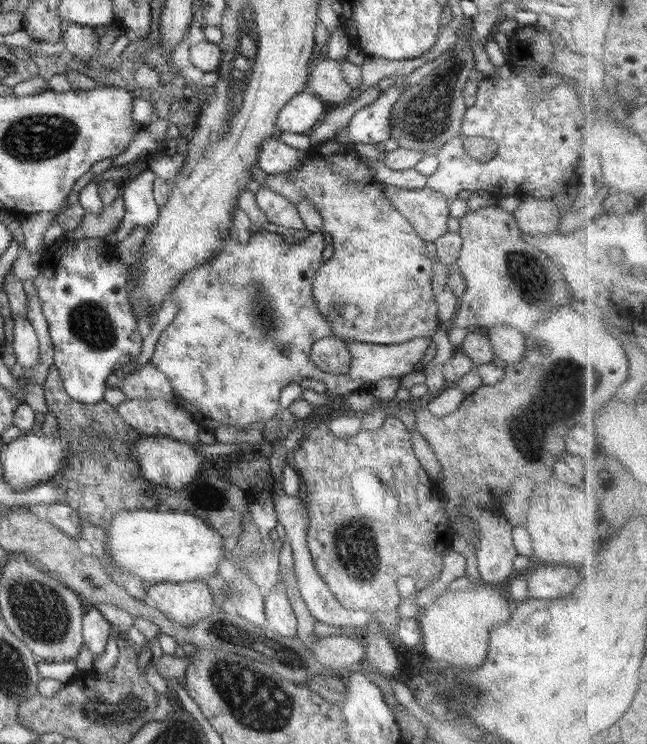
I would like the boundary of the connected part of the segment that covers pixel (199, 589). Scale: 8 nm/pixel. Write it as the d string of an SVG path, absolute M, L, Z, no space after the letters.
M206 581L154 583L147 584L146 589L151 604L168 620L182 626L192 626L217 609Z

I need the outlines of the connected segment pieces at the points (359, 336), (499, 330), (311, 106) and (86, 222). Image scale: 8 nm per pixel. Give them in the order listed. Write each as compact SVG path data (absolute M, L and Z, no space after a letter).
M327 140L322 144L317 144L316 147L308 148L307 155L303 160L303 163L299 164L299 167L292 169L287 173L271 174L266 177L266 181L257 187L269 188L272 192L279 194L289 200L292 204L297 204L301 198L307 198L309 202L317 208L319 216L321 216L323 227L323 232L330 234L332 237L334 254L331 259L324 261L319 265L319 269L313 278L313 296L316 300L316 305L318 310L324 316L325 320L328 320L330 328L332 328L332 336L325 337L321 341L314 342L312 344L312 354L310 354L310 360L312 363L320 369L320 371L344 376L348 374L351 370L352 357L350 357L350 348L347 346L348 342L361 342L370 344L402 344L408 342L409 340L414 340L415 338L430 338L434 335L434 331L438 329L439 326L439 314L441 310L438 308L438 303L435 299L435 293L432 289L432 260L428 257L428 251L426 250L426 245L424 245L425 240L422 240L414 227L410 224L410 221L399 211L392 206L388 197L384 194L382 183L378 182L377 178L373 175L371 168L365 163L365 160L361 155L359 155L354 148L344 147L342 143L337 140Z
M496 326L488 329L489 343L496 358L506 363L506 366L518 364L524 358L525 337L510 328L510 326Z
M304 90L294 96L277 116L277 130L285 133L306 134L315 128L324 114L324 104Z
M122 195L110 206L105 206L100 212L88 212L81 220L81 224L74 230L66 231L66 240L80 240L82 238L103 238L107 234L116 233L125 213Z

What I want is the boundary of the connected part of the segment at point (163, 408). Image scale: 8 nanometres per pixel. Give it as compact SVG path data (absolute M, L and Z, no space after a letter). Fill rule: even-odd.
M144 398L144 399L127 399L123 403L120 403L117 407L117 411L120 413L120 416L123 416L126 424L131 428L134 428L136 432L141 435L149 436L162 436L167 437L178 442L198 446L199 442L199 431L201 426L196 423L195 417L190 414L187 409L182 407L177 402L168 402L165 398Z

